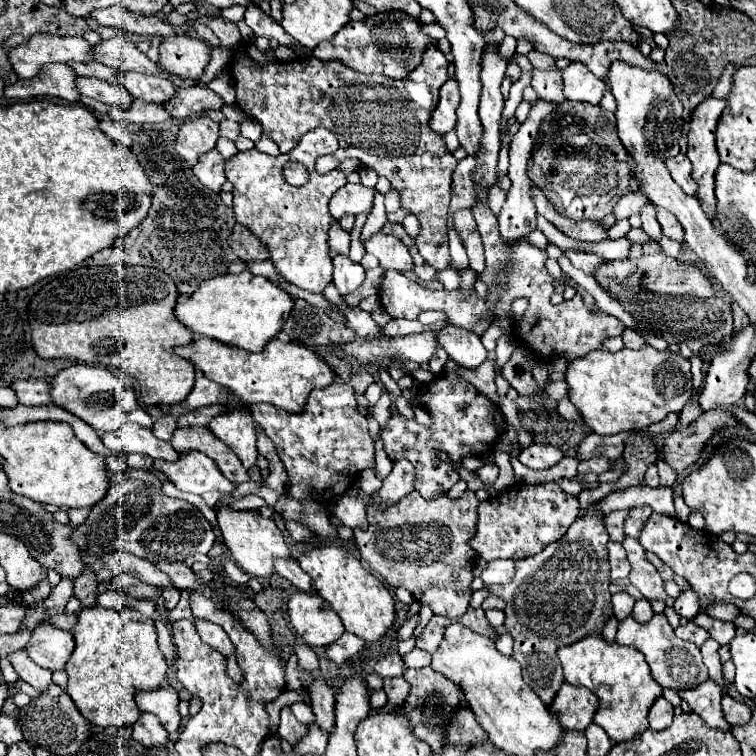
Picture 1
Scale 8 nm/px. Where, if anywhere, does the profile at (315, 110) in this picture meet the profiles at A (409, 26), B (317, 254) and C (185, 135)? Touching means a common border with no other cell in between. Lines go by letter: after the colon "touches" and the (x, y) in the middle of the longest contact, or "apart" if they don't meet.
A: touches (373, 73)
B: touches (322, 155)
C: apart

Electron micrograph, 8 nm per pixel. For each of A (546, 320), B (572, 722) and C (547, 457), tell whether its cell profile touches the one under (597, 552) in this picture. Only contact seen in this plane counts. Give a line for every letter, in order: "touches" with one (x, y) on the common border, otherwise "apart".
A: apart
B: touches (555, 694)
C: apart

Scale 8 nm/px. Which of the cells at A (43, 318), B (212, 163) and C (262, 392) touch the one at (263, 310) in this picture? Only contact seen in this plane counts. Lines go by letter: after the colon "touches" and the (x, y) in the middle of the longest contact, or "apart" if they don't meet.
A: touches (179, 320)
B: apart
C: touches (235, 347)

